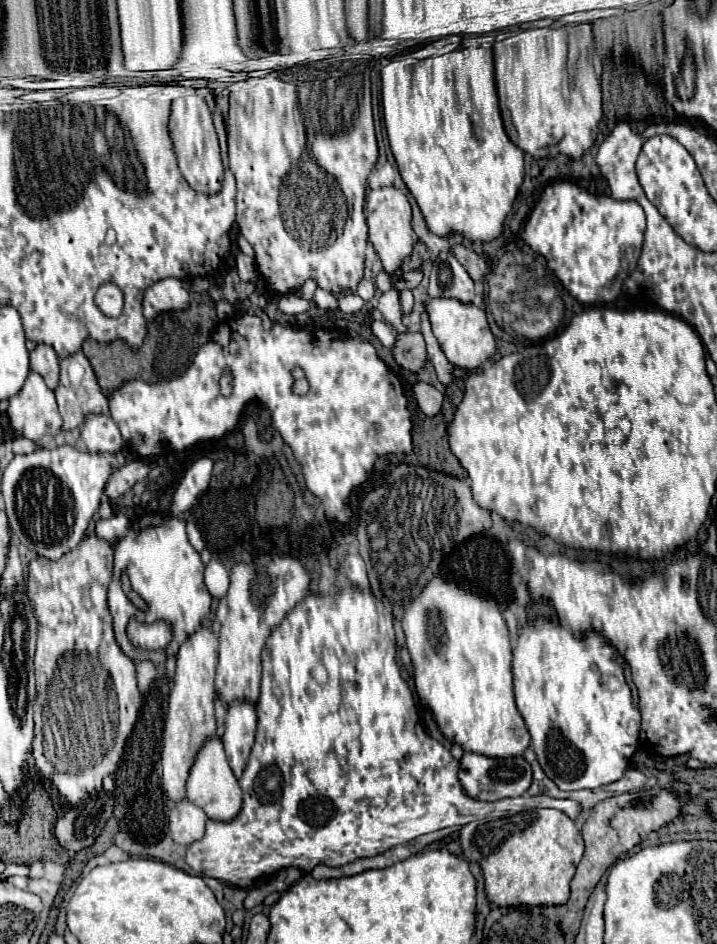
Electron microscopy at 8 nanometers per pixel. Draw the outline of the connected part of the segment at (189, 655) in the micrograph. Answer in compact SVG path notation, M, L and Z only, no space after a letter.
M199 628L189 636L177 654L177 672L173 678L173 688L169 694L169 708L163 730L163 788L173 802L185 798L185 780L193 758L201 744L211 738L217 730L213 698L215 698L215 666L217 666L217 638L213 630Z

